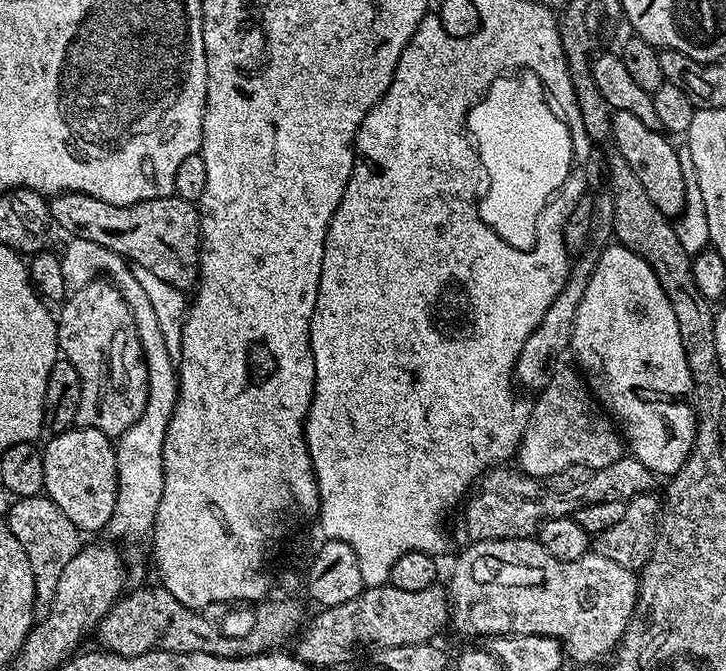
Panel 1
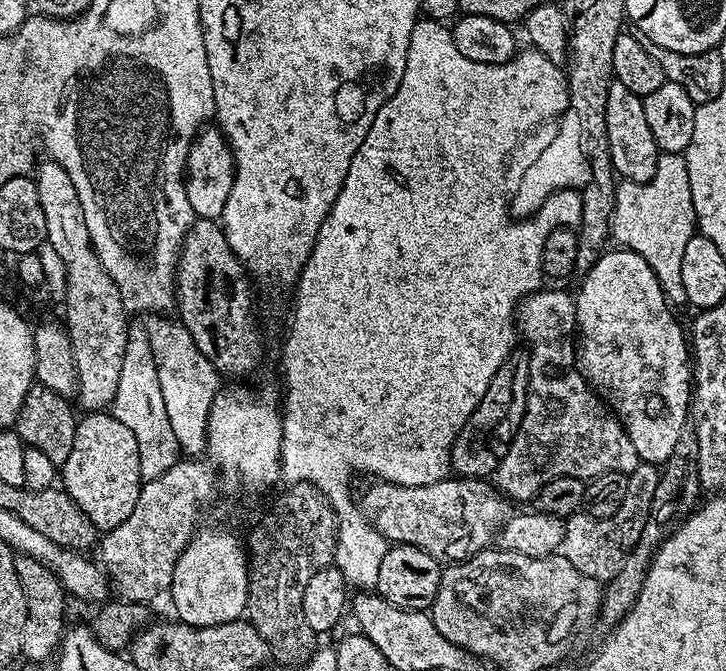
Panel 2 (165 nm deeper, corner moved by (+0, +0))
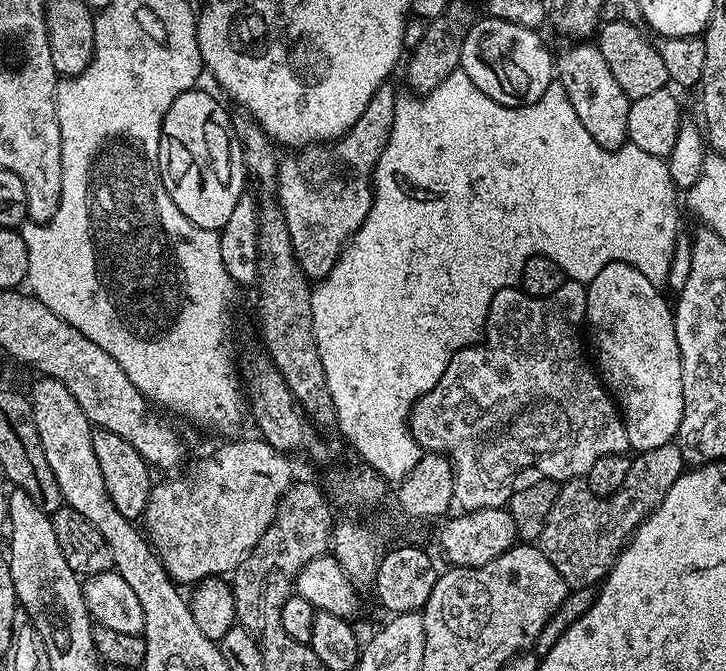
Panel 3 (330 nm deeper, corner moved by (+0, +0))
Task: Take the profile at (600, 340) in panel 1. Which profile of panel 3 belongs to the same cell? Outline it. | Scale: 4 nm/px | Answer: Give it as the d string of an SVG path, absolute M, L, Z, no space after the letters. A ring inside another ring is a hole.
M616 262L607 265L604 269L598 271L594 279L586 284L588 289L588 297L586 298L586 332L592 335L592 348L596 351L596 360L594 356L594 368L598 373L603 385L608 389L609 393L614 397L615 403L618 405L618 411L624 422L626 430L626 438L628 439L628 447L633 453L639 454L646 450L658 450L658 446L666 446L676 440L676 435L680 429L682 422L682 358L678 350L678 338L676 337L676 321L674 319L673 309L670 304L664 301L664 292L659 288L655 288L650 280L640 273L632 265L626 265L622 262Z

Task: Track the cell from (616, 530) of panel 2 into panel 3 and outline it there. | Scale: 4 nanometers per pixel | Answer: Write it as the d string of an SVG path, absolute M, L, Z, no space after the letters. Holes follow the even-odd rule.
M673 442L666 446L658 446L658 450L646 450L639 453L632 460L630 474L626 474L626 482L612 496L595 496L589 490L587 483L579 479L569 480L560 484L558 498L554 498L554 506L550 506L550 514L546 518L546 526L542 530L538 541L538 547L544 556L562 574L562 578L568 583L569 589L592 588L599 585L604 577L612 570L612 564L616 561L624 545L632 538L633 532L639 528L644 519L657 508L666 498L670 486L678 482L678 478L686 471L686 465L682 458L682 450L679 443Z

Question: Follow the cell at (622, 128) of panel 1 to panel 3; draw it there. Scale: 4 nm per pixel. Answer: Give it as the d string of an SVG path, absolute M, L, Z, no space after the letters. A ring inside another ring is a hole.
M576 42L573 48L565 50L555 61L554 68L558 73L558 83L566 90L578 122L586 126L586 134L598 142L607 152L613 152L628 144L628 127L626 118L630 114L632 101L618 86L606 58L602 58L599 47L592 42Z

